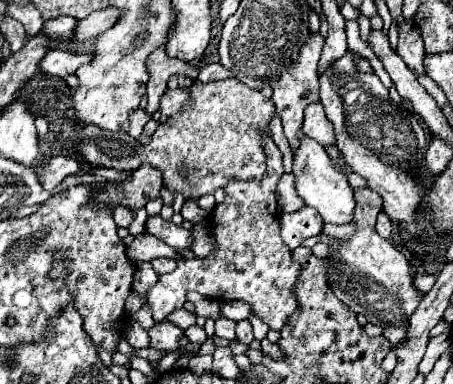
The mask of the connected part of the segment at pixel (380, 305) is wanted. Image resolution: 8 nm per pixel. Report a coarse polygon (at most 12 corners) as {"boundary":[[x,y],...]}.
{"boundary":[[356,191],[356,235],[332,245],[336,297],[390,345],[420,305],[412,263],[376,233],[380,195]]}

